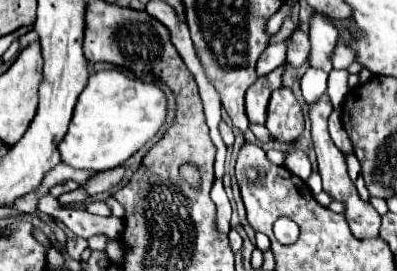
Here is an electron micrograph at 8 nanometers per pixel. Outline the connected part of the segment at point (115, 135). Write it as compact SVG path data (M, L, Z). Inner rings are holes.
M101 70L93 72L89 78L89 84L81 92L77 100L77 108L73 112L73 120L69 124L69 130L65 138L59 142L59 152L61 152L61 162L79 168L79 170L111 170L121 166L127 158L131 158L147 140L155 136L155 132L161 128L165 122L165 110L167 110L167 100L165 94L161 92L159 86L131 80L119 70Z

